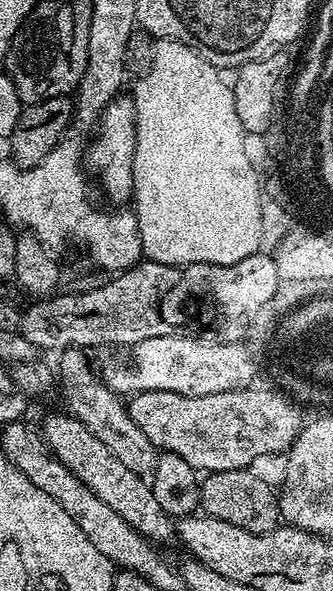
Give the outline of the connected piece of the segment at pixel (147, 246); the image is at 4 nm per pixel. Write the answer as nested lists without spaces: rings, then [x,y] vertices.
[[[161,39],[154,49],[154,65],[146,77],[135,80],[134,98],[136,100],[136,148],[134,149],[134,210],[138,221],[141,252],[151,262],[169,263],[175,267],[183,267],[186,263],[213,263],[214,265],[234,265],[234,261],[242,261],[242,257],[250,257],[260,251],[257,232],[256,183],[253,183],[252,171],[245,162],[244,151],[241,150],[240,126],[238,113],[234,109],[234,93],[229,80],[224,80],[221,72],[210,61],[206,61],[190,45],[182,45],[182,41]]]

